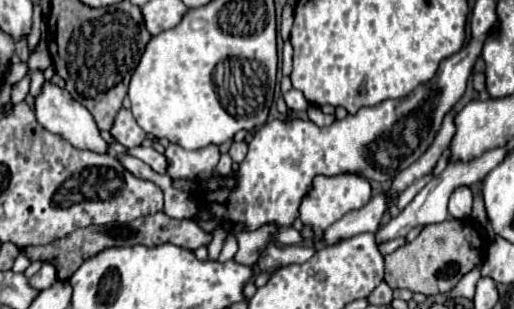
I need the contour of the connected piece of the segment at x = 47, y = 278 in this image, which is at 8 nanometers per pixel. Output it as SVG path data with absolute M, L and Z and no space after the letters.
M42 264L42 268L30 278L30 286L36 290L44 290L44 288L50 288L56 280L58 280L56 268L52 264Z

